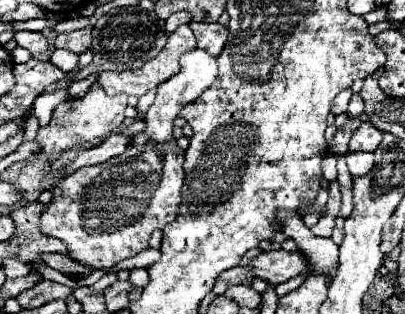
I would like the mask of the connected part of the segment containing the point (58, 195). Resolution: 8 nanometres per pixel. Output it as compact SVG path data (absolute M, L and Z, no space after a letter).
M202 49L184 53L180 57L180 71L156 89L156 99L152 107L146 111L146 129L134 135L134 145L130 145L126 153L102 165L82 167L76 173L64 177L60 183L56 183L54 199L50 201L48 209L42 213L40 229L46 235L66 241L72 259L92 269L114 267L118 261L134 257L142 249L148 249L148 239L152 231L172 223L174 217L178 215L178 207L182 201L180 189L184 185L184 167L182 167L184 151L176 145L176 139L172 137L172 127L174 127L172 121L178 117L184 105L194 101L204 89L208 89L210 83L214 83L216 75L218 75L216 59L210 57L210 53Z

